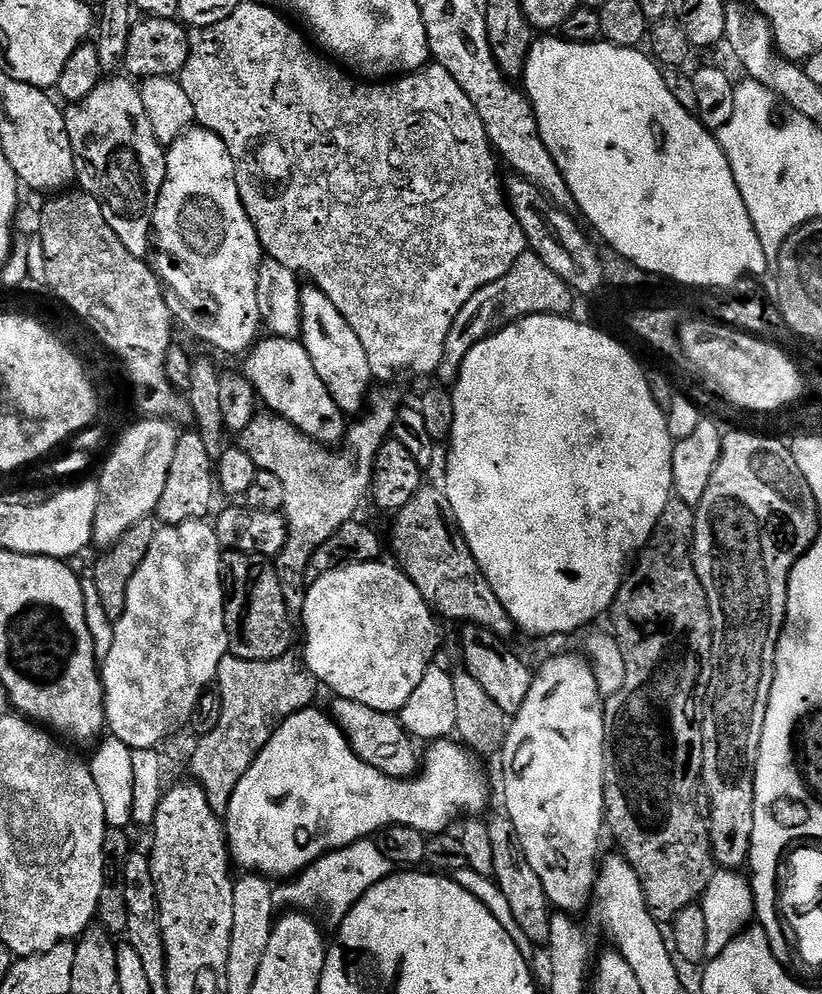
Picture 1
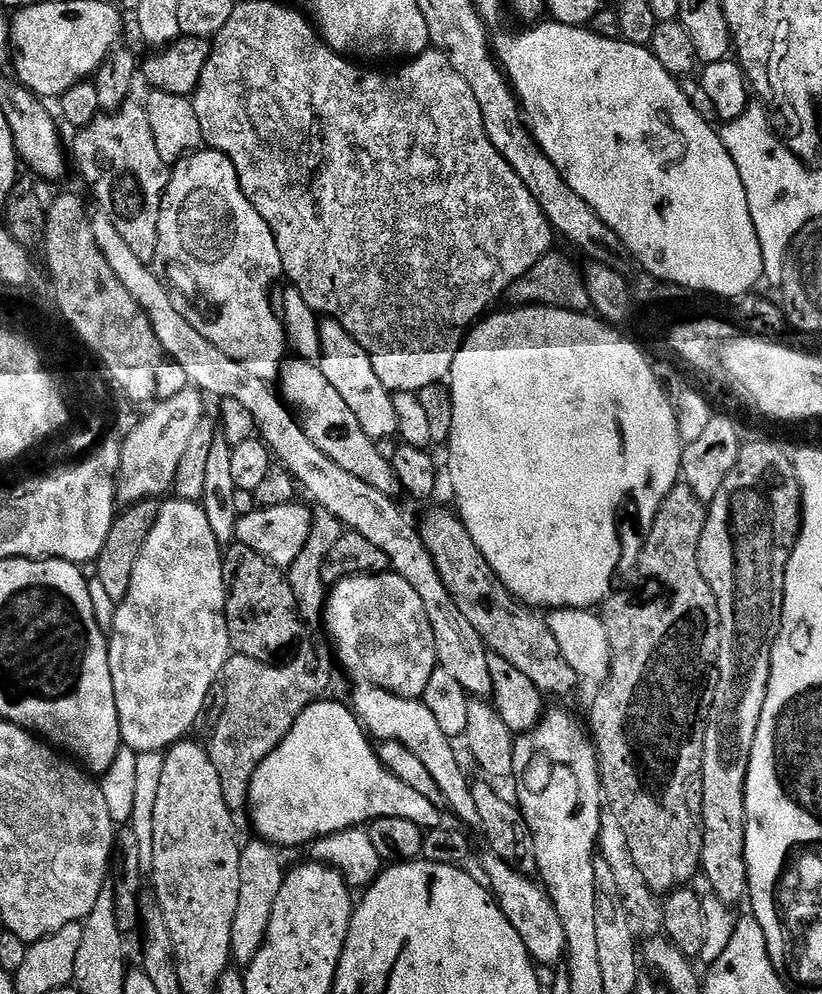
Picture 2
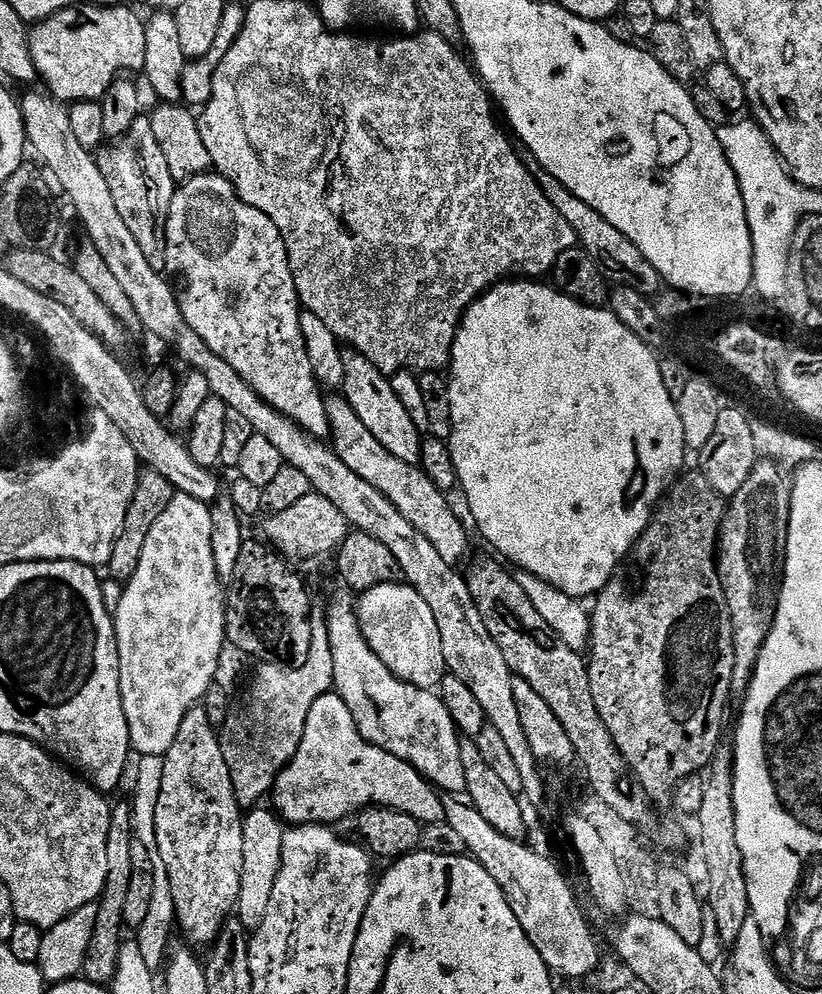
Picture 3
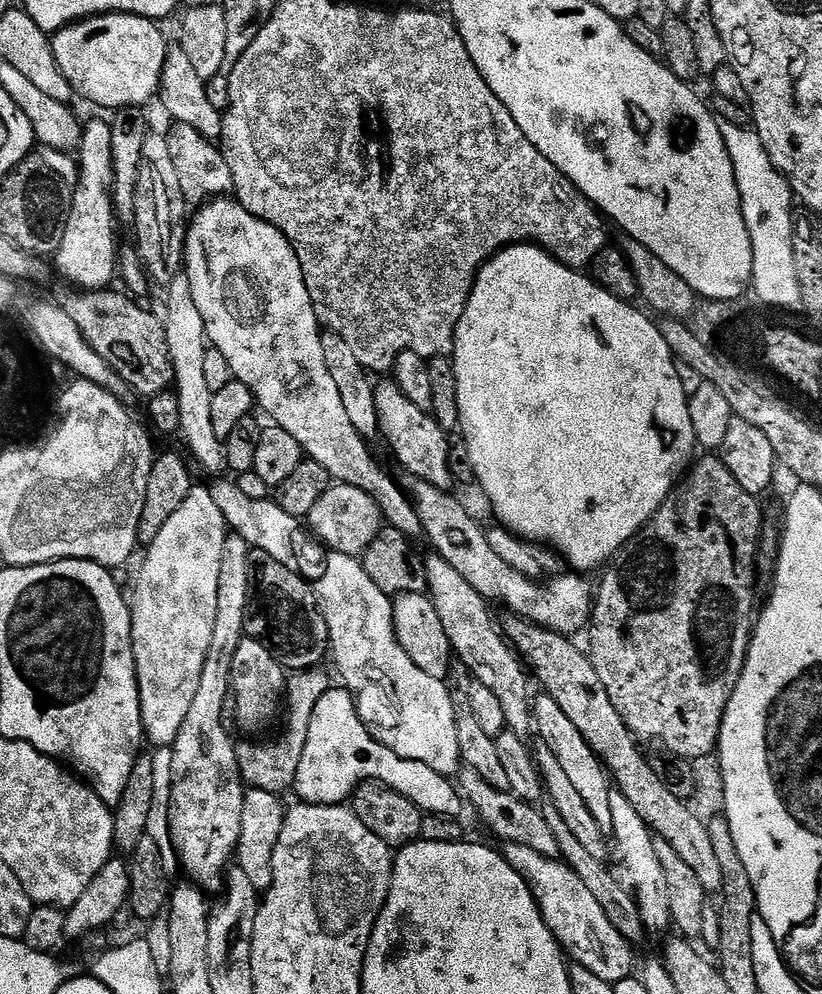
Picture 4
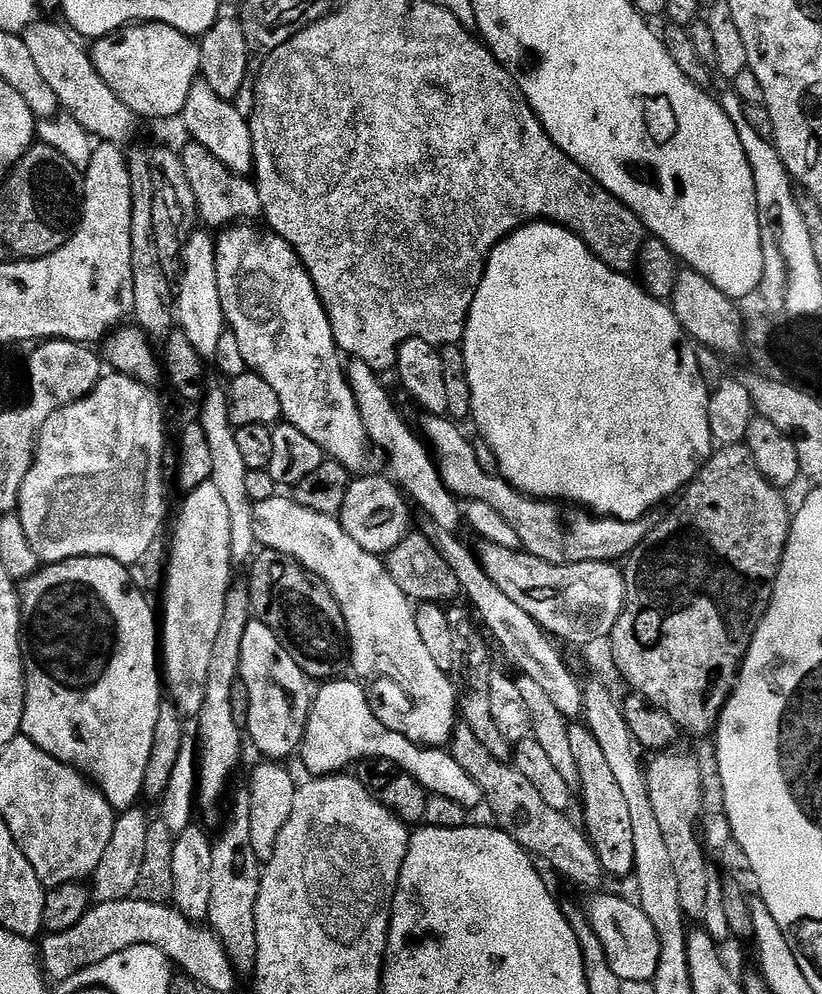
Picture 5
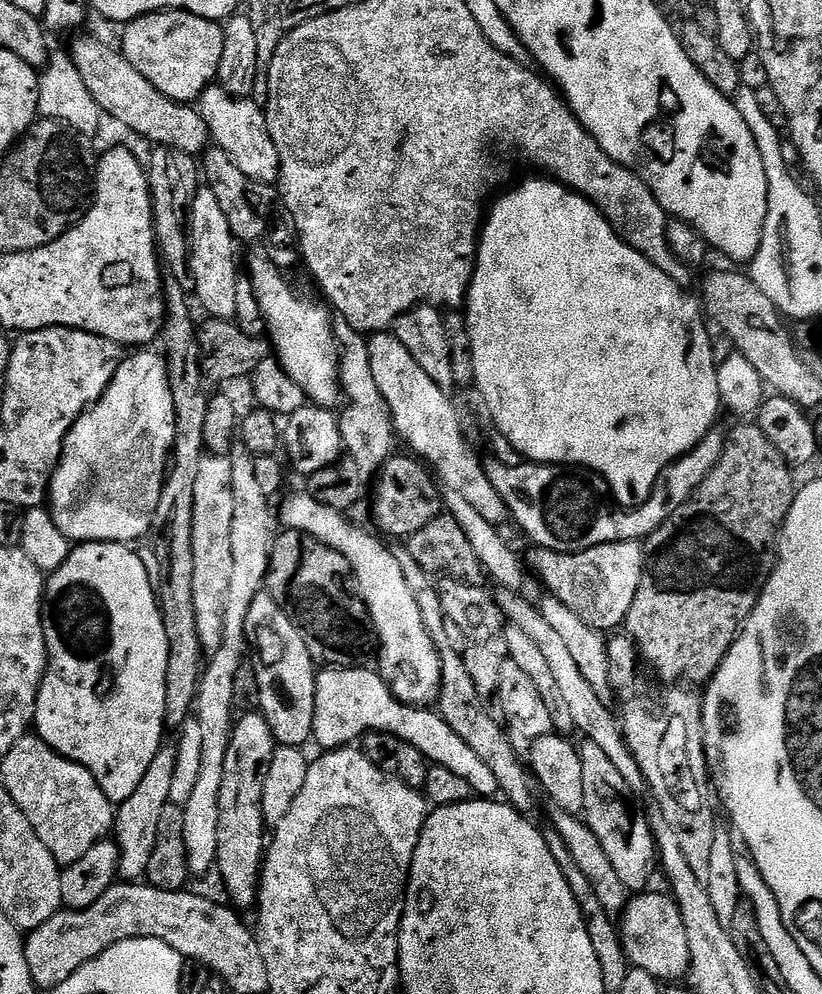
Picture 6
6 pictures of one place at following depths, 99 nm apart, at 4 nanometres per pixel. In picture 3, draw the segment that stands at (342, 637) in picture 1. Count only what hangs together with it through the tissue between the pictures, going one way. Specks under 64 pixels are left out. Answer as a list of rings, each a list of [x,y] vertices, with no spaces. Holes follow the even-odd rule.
[[[407,582],[376,585],[365,591],[355,605],[361,633],[370,650],[386,664],[398,679],[416,688],[439,689],[448,667],[442,654],[442,634],[438,634],[438,622],[426,606],[426,598],[418,594]]]

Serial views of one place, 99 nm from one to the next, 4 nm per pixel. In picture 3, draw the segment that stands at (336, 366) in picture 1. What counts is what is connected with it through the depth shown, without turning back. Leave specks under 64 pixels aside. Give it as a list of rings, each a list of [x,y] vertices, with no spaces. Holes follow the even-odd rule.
[[[349,351],[344,357],[344,386],[342,395],[348,404],[362,418],[362,426],[374,435],[374,438],[386,448],[390,454],[404,460],[406,463],[417,465],[422,455],[422,434],[411,421],[406,407],[398,400],[391,389],[390,379],[385,373],[379,372],[359,352]]]

